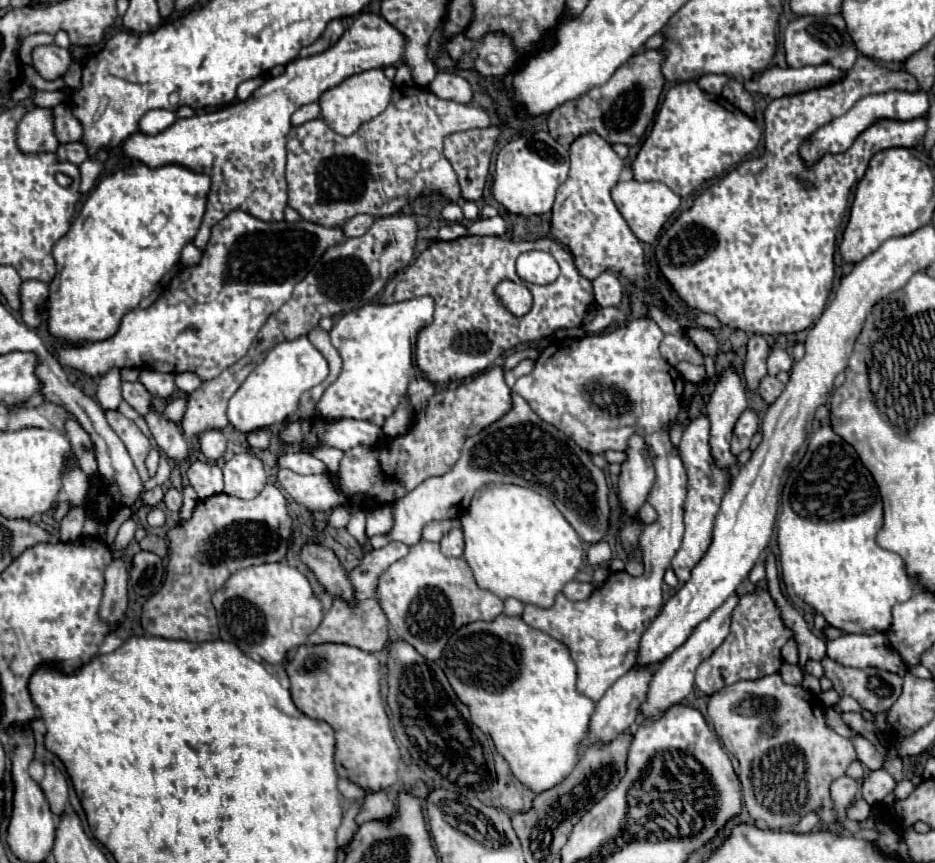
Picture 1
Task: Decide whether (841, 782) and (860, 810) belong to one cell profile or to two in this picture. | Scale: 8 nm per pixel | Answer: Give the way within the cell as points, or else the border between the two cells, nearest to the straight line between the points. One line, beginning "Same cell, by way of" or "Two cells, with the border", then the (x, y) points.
Two cells, with the border (854, 821), (847, 816), (847, 810), (848, 807), (850, 807), (850, 805), (855, 801), (855, 798), (857, 798), (859, 794)

